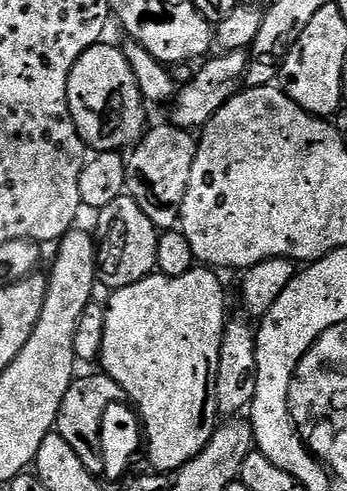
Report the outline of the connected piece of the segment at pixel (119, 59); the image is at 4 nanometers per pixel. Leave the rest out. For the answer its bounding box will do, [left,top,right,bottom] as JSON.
[68,43,148,153]

